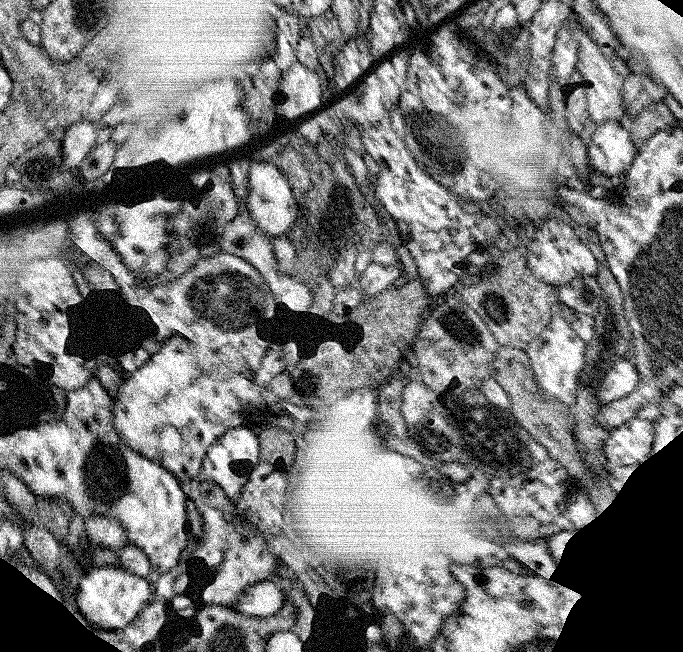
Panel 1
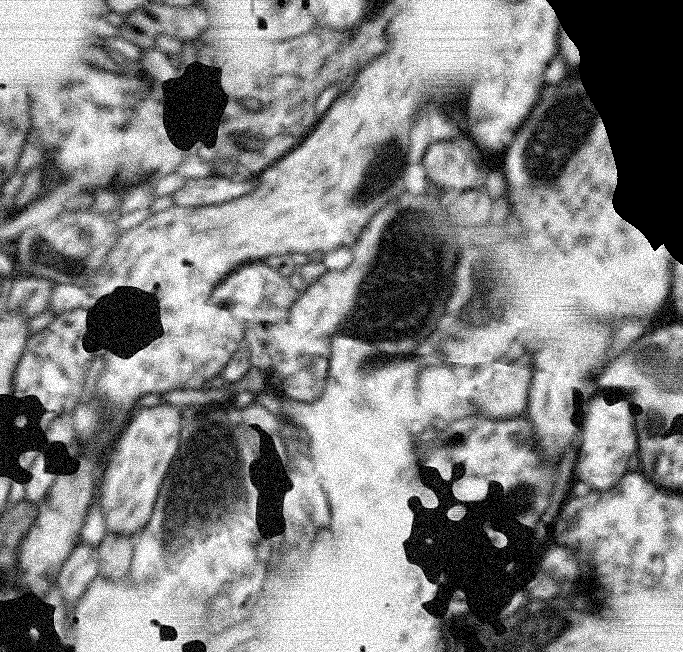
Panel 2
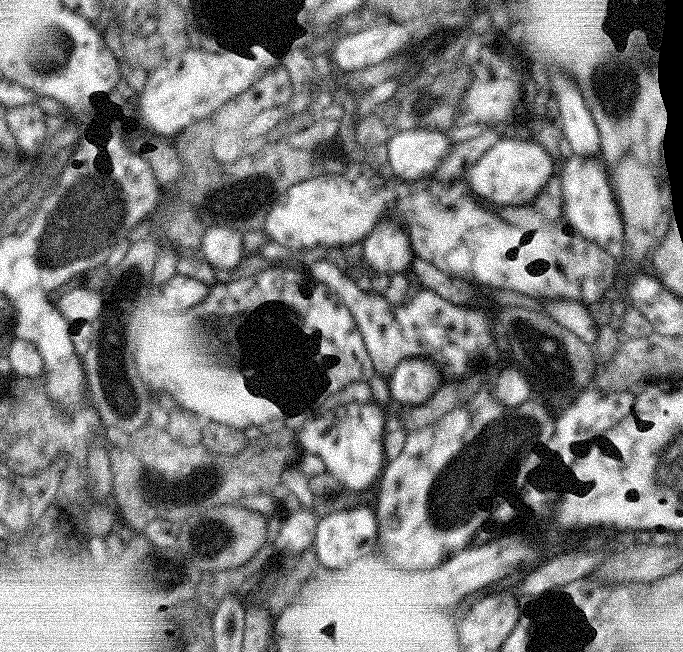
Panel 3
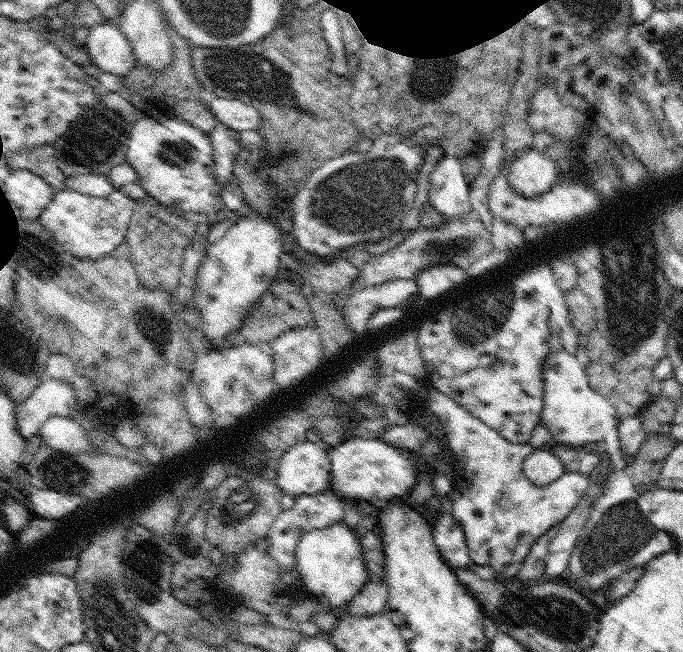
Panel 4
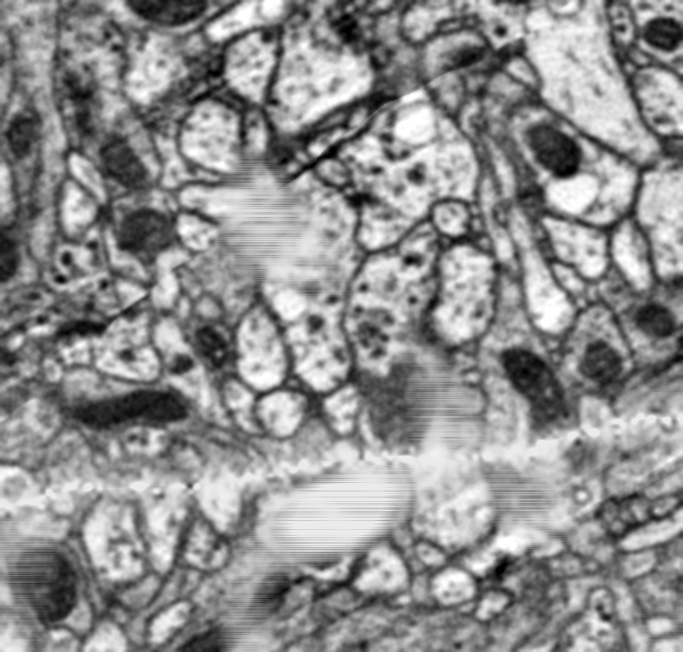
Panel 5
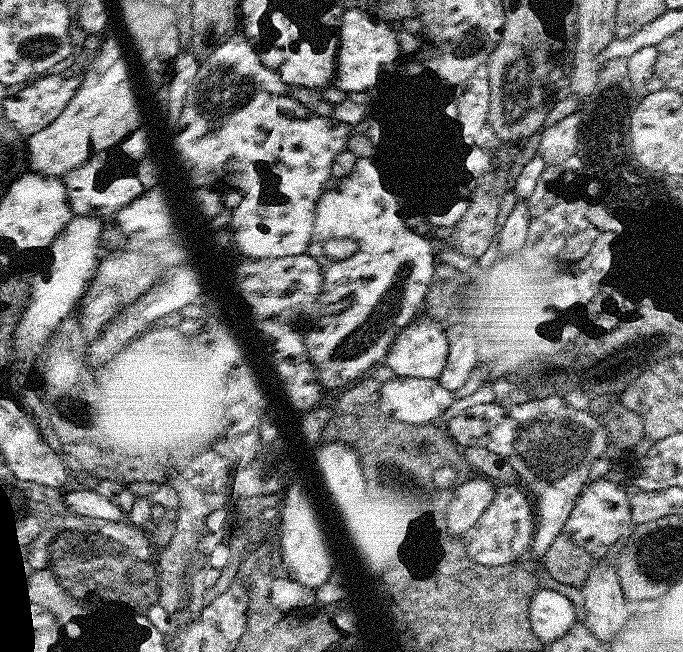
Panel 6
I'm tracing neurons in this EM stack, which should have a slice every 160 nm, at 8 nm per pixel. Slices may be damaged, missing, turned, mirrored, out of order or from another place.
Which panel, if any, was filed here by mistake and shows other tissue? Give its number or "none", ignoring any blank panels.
2

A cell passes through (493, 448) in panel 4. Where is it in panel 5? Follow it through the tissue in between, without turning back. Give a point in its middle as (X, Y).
(413, 155)

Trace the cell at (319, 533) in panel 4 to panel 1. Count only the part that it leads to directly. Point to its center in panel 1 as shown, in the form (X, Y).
(88, 457)

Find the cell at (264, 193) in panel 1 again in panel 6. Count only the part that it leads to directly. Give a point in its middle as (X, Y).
(418, 401)

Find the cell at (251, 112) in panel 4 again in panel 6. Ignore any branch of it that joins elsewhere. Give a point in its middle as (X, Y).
(552, 614)

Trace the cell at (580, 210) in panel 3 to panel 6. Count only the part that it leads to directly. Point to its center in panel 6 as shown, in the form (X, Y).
(369, 52)

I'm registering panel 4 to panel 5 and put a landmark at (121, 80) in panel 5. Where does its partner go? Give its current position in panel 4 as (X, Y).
(240, 606)

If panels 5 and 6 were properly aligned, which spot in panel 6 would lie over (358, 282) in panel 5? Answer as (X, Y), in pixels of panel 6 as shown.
(317, 282)

